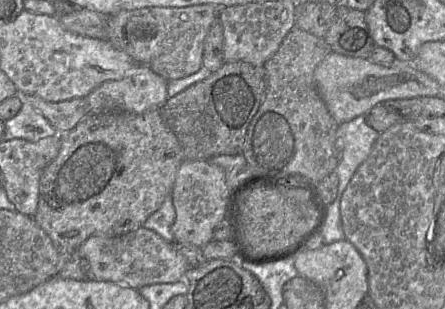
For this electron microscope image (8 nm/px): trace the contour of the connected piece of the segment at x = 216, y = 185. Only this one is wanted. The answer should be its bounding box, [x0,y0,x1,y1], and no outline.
[171,160,229,247]

